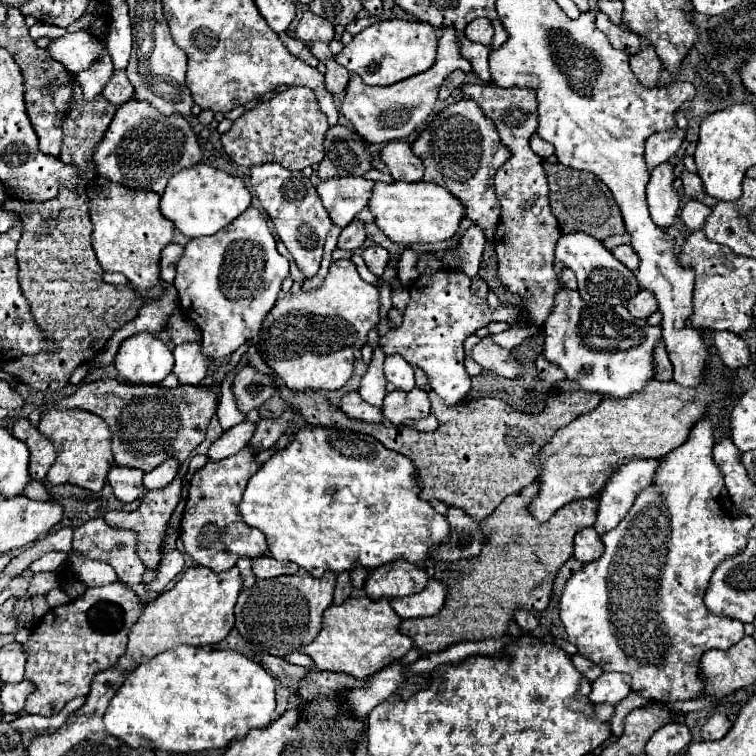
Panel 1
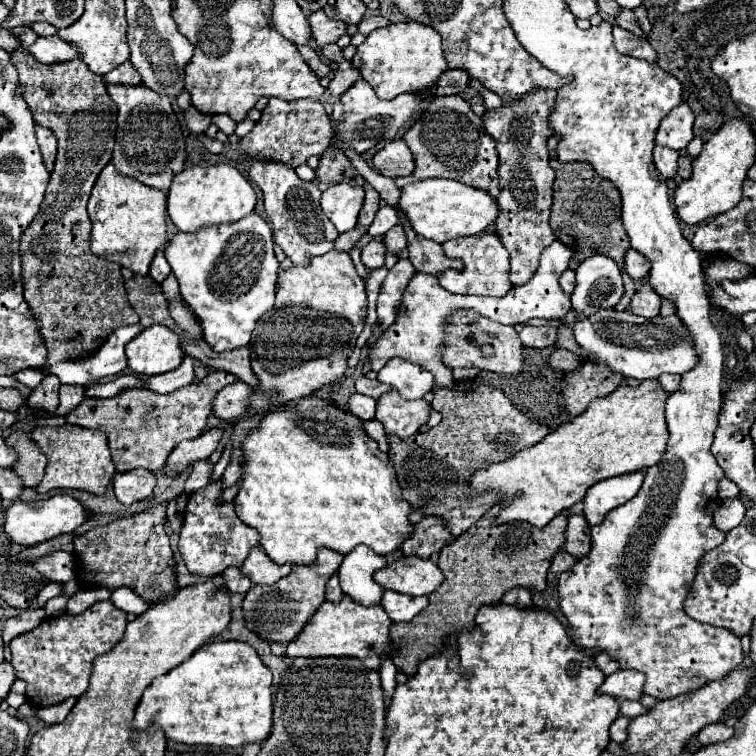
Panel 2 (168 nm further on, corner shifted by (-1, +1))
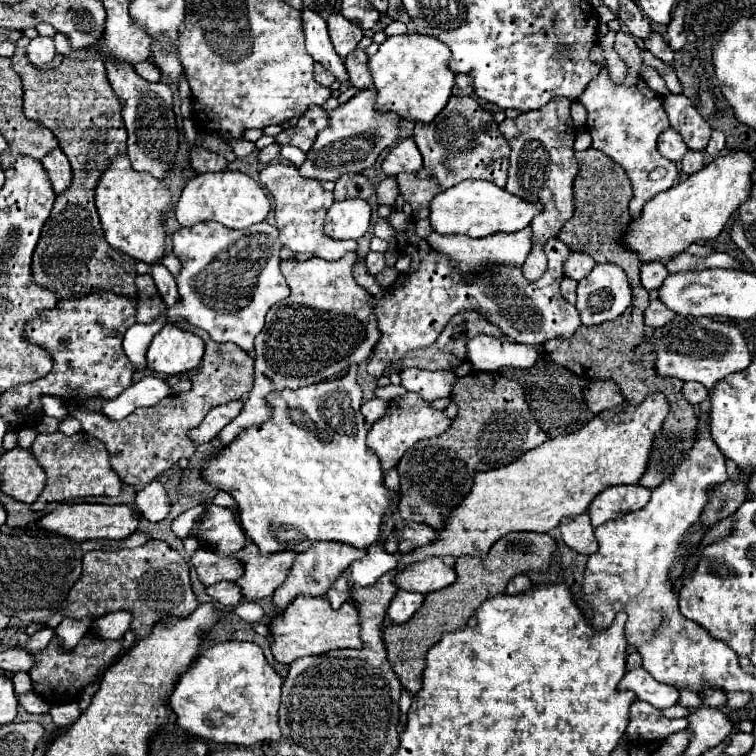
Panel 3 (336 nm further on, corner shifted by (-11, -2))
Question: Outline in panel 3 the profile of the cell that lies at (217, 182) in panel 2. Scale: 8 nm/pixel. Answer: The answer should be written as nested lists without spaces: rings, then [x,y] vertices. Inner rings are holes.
[[[217,172],[217,174],[197,174],[189,180],[175,204],[175,218],[181,226],[193,226],[197,222],[219,222],[229,230],[243,230],[251,224],[263,222],[271,210],[265,190],[241,172]]]

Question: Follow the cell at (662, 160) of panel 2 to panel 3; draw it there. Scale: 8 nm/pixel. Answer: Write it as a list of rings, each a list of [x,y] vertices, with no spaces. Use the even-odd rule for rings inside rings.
[[[665,128],[665,132],[659,136],[657,146],[659,146],[659,152],[673,162],[679,162],[687,152],[687,144],[683,144],[683,138],[673,128]]]

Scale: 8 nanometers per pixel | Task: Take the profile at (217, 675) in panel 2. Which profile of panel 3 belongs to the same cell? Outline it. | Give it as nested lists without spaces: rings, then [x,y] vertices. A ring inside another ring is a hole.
[[[217,642],[205,648],[177,682],[169,706],[177,714],[177,724],[219,744],[253,746],[265,740],[279,740],[277,710],[283,678],[267,664],[261,648],[253,642]]]

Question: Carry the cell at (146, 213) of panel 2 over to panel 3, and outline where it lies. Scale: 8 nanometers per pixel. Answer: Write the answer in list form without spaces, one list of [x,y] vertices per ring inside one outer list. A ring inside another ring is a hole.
[[[119,154],[111,160],[109,168],[97,182],[95,204],[101,216],[105,238],[115,250],[127,252],[131,258],[145,264],[155,264],[163,258],[167,236],[161,216],[169,210],[171,204],[171,192],[163,180],[145,172],[135,172],[127,154]]]

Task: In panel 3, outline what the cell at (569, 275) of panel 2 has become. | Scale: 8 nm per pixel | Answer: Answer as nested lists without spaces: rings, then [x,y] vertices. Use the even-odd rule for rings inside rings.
[[[563,278],[561,280],[561,294],[571,304],[575,304],[575,288],[577,288],[575,280],[571,280],[571,278]]]

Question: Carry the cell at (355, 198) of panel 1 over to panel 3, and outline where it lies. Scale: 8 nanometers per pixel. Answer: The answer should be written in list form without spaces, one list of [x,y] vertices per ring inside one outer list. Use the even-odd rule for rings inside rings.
[[[365,200],[335,202],[325,218],[323,234],[335,240],[359,240],[371,220],[371,206]]]

